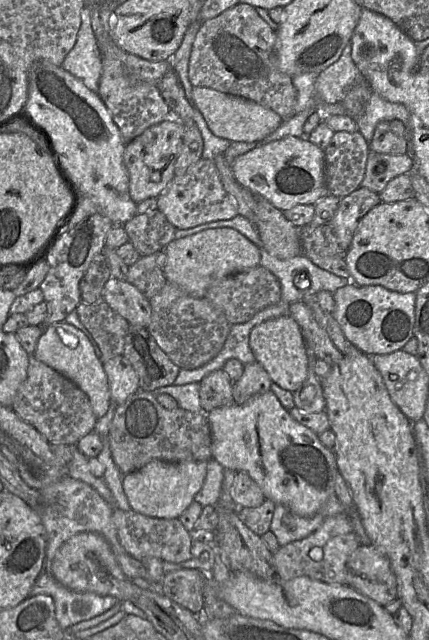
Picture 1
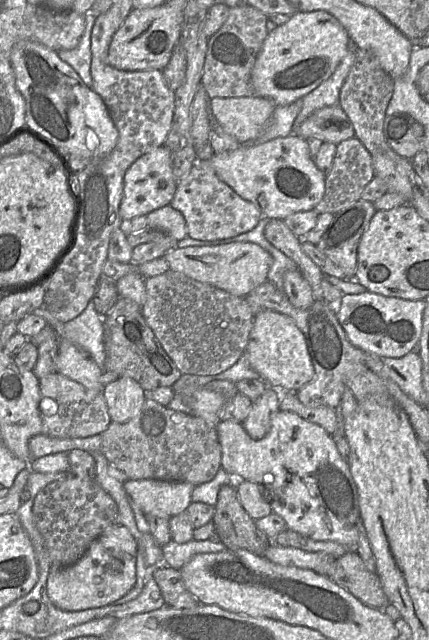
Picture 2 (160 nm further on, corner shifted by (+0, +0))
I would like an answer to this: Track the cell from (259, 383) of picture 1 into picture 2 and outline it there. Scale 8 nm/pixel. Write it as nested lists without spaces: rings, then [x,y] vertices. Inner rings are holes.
[[[267,386],[264,393],[252,402],[251,410],[242,425],[254,440],[262,439],[270,430],[272,418],[280,411],[274,388]]]

